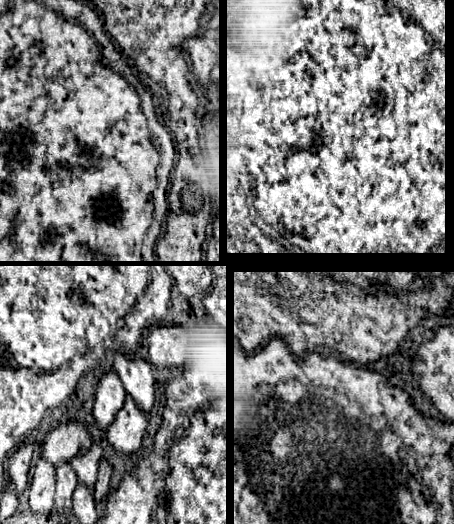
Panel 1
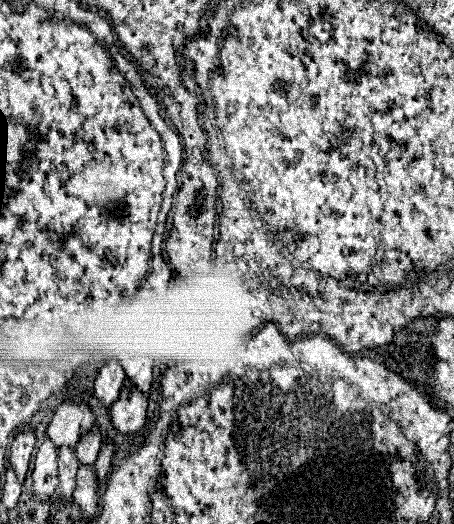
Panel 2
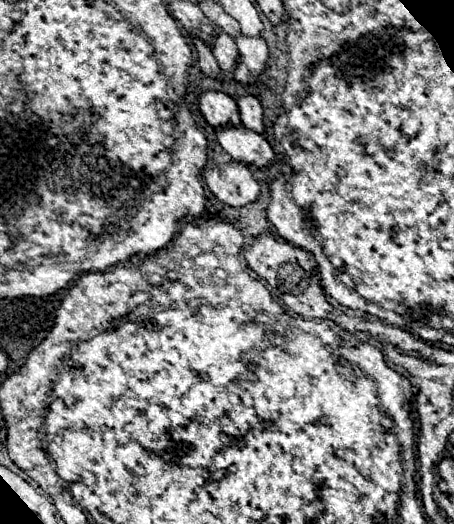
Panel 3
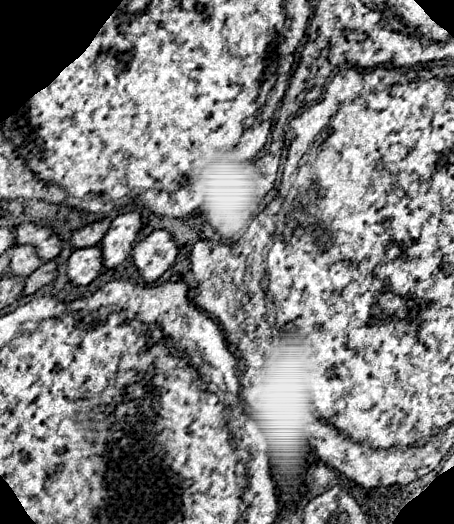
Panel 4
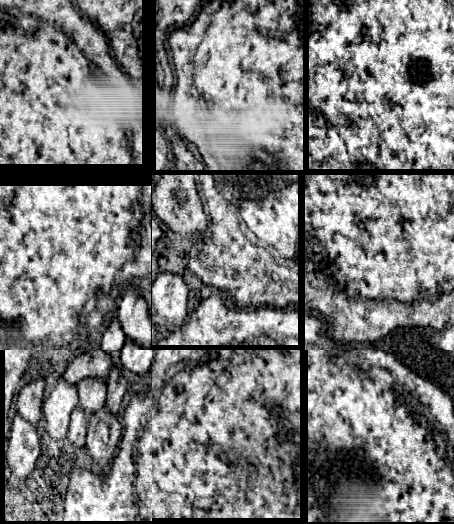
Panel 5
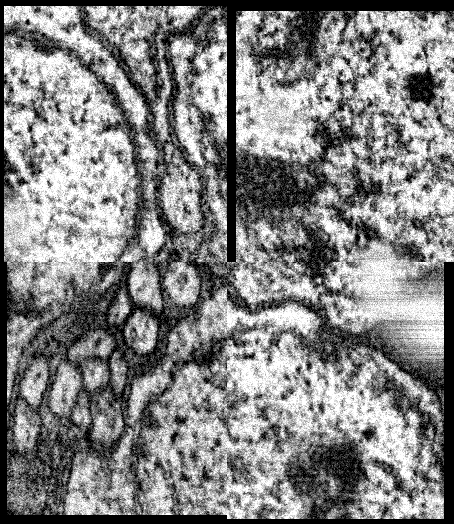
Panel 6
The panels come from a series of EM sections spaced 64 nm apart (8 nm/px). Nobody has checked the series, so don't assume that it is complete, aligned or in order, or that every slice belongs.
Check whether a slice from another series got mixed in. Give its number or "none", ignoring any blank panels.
none

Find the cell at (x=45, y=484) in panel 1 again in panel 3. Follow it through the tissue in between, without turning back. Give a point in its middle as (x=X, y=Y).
(x=234, y=2)

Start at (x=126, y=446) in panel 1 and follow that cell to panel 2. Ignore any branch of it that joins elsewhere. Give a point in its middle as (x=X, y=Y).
(x=129, y=416)

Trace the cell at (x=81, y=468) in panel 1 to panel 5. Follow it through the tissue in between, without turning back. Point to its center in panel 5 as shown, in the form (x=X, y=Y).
(x=93, y=393)

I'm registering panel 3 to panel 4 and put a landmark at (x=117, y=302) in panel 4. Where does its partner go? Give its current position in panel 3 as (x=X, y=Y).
(x=191, y=151)

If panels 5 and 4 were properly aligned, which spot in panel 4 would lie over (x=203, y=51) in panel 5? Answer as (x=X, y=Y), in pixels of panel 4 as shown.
(x=356, y=100)

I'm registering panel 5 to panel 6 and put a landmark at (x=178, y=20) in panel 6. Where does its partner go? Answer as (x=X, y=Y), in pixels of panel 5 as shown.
(x=178, y=8)

